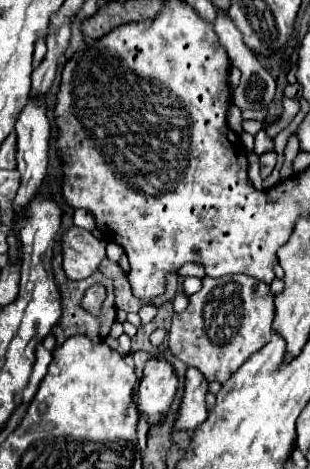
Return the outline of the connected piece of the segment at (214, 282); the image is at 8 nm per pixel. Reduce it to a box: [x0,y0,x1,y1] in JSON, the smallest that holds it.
[168,275,274,383]

